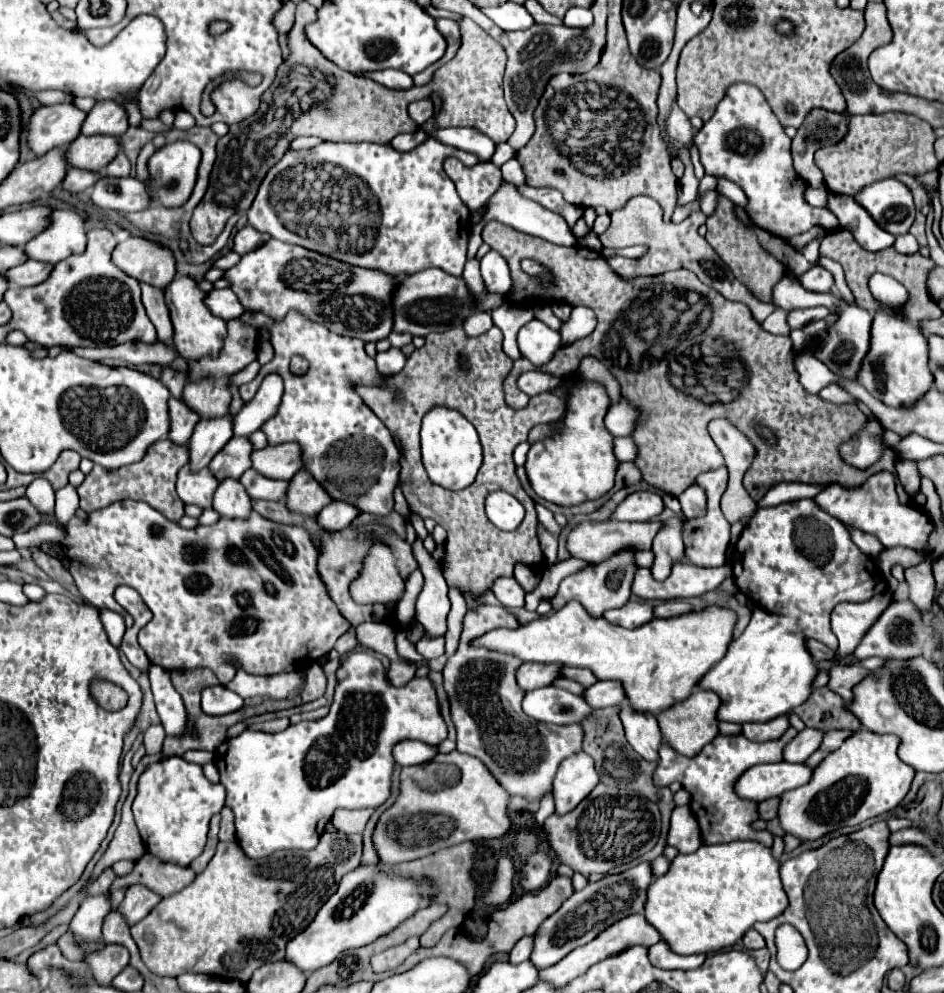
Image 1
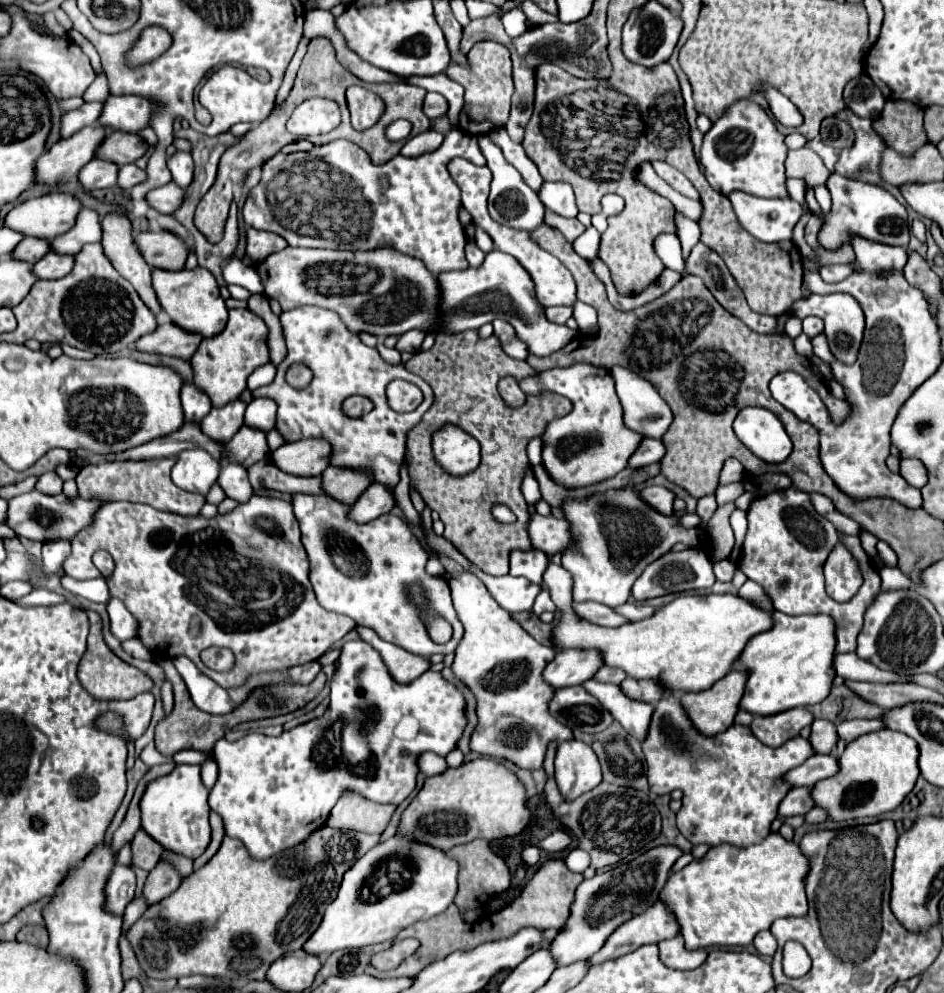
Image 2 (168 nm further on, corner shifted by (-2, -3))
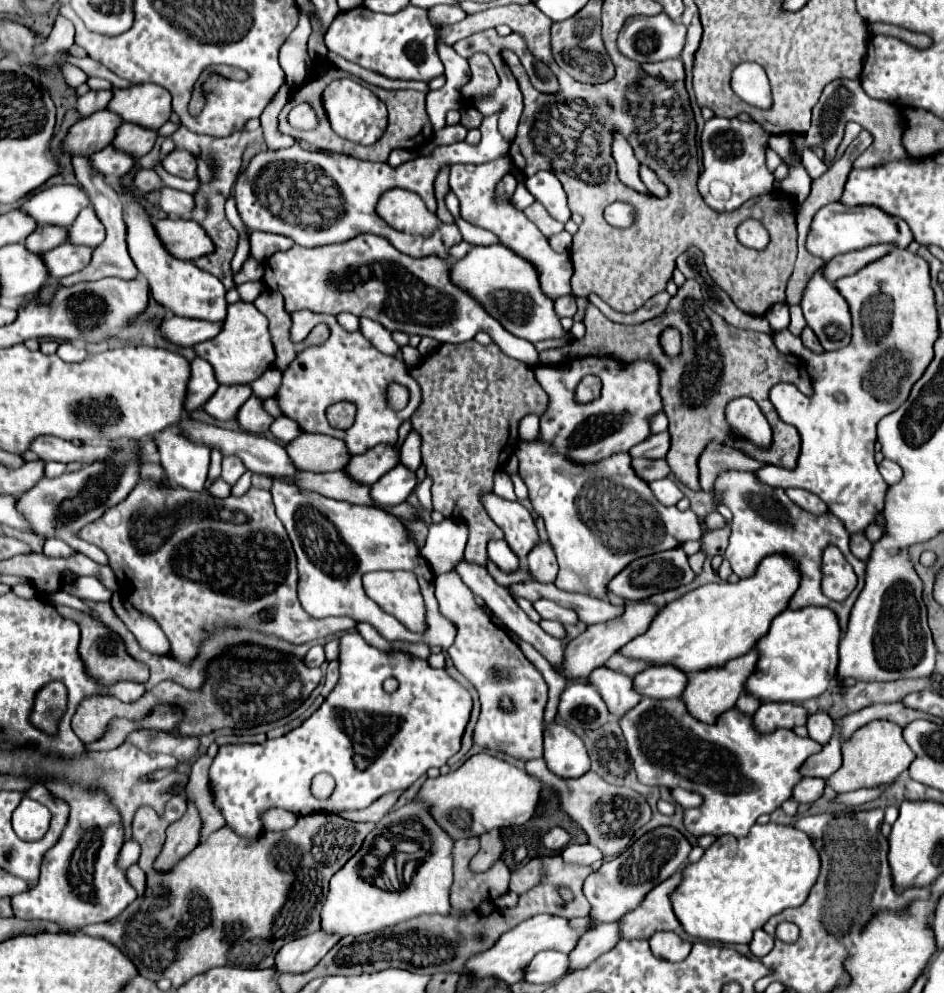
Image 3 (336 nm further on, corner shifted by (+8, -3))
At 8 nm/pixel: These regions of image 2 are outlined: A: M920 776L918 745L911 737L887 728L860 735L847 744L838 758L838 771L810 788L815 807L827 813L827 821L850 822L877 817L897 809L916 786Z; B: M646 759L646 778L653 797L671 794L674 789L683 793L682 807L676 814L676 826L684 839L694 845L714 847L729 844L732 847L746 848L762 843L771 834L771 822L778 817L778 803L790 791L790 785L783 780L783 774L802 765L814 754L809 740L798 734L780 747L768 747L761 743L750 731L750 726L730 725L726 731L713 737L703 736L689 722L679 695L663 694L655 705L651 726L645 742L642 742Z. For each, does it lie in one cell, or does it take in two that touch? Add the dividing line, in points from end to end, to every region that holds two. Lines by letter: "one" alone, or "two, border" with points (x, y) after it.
A: one
B: one

